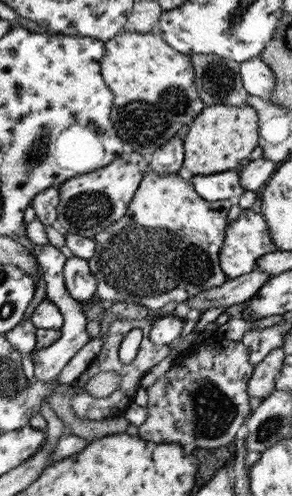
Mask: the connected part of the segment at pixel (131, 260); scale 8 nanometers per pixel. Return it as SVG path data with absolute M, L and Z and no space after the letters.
M148 169L130 200L127 212L93 237L94 253L87 262L96 278L96 299L158 310L169 303L180 304L192 299L198 292L222 285L227 277L220 267L218 256L225 240L230 207L232 202L229 199L206 201L200 197L193 183L183 179L179 172L159 176Z

